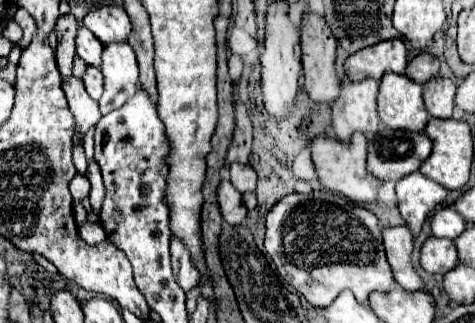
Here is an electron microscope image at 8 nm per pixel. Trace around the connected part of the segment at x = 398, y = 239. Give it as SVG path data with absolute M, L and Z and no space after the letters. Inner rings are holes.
M405 225L389 227L383 231L383 241L385 241L387 261L393 269L395 281L407 291L423 289L423 281L411 265L411 249L413 249L411 231Z

